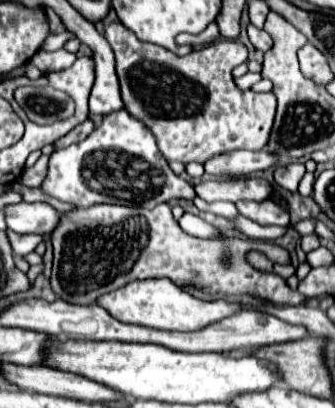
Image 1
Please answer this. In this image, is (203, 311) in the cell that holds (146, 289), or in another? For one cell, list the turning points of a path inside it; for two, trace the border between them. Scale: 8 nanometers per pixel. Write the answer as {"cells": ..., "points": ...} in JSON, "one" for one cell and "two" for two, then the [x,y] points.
{"cells":"one","points":[[174,299]]}

